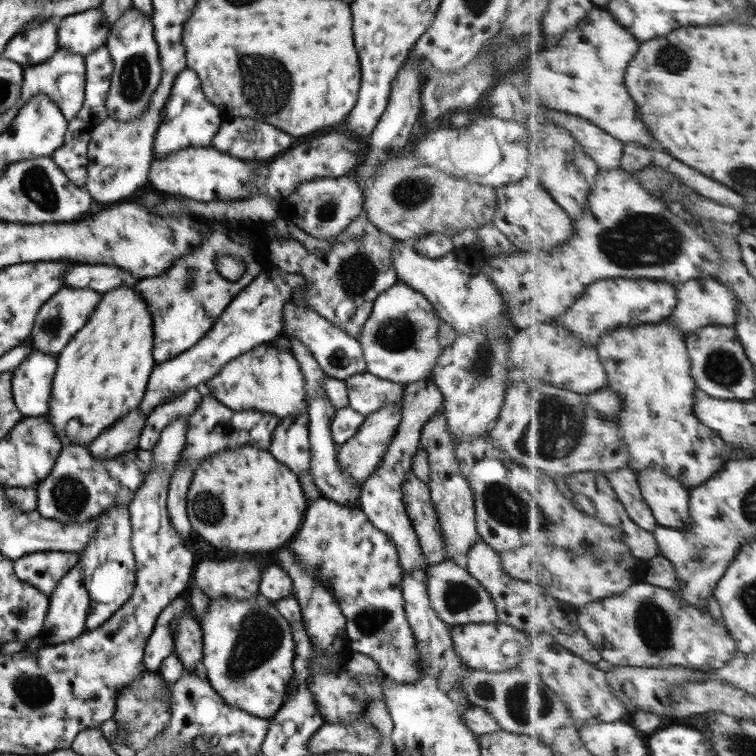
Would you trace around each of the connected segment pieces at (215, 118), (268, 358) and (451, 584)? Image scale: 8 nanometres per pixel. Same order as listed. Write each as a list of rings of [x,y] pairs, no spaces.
[[[186,68],[177,75],[168,102],[162,108],[162,122],[154,134],[154,159],[188,147],[211,146],[224,118],[214,103],[206,98],[201,87],[200,78],[194,70]]]
[[[256,346],[230,360],[218,374],[206,381],[206,386],[214,398],[236,412],[260,410],[274,414],[281,421],[292,414],[306,414],[308,409],[302,368],[289,350],[278,346]]]
[[[447,561],[442,565],[427,566],[426,589],[431,602],[431,607],[450,627],[466,625],[468,623],[496,623],[498,613],[490,593],[478,582],[464,566],[455,561]]]

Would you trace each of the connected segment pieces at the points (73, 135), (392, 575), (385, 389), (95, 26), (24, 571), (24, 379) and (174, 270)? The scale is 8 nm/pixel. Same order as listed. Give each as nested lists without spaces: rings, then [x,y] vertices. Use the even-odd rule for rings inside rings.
[[[76,116],[67,124],[64,144],[51,154],[58,168],[68,176],[70,182],[84,187],[88,178],[87,148],[89,145],[90,129],[92,126]]]
[[[321,497],[318,501],[308,504],[300,530],[298,530],[298,536],[296,536],[296,540],[292,542],[292,550],[294,550],[294,553],[297,555],[299,562],[301,562],[302,565],[306,565],[306,567],[310,567],[310,571],[312,571],[312,573],[316,573],[316,575],[318,575],[318,579],[322,579],[322,581],[324,581],[324,583],[326,583],[326,585],[332,589],[332,593],[336,595],[338,605],[340,605],[340,610],[342,611],[344,617],[346,617],[345,632],[347,633],[349,643],[344,651],[356,652],[370,656],[370,658],[375,660],[376,664],[380,666],[382,673],[384,673],[387,678],[390,678],[390,680],[398,682],[398,684],[406,685],[418,682],[418,680],[422,678],[422,672],[424,672],[424,669],[422,669],[422,659],[420,659],[420,653],[418,653],[418,641],[416,641],[416,638],[414,638],[412,627],[410,627],[410,623],[408,623],[406,620],[404,599],[402,594],[402,579],[404,574],[402,574],[402,567],[400,567],[398,551],[396,551],[394,543],[390,541],[390,537],[386,536],[386,533],[383,533],[382,530],[378,530],[378,527],[374,527],[372,522],[368,520],[368,517],[360,510],[358,506],[340,506],[340,504],[332,502],[332,500]]]
[[[354,374],[345,380],[349,406],[365,418],[384,405],[403,399],[404,385],[378,378],[374,374]]]
[[[100,7],[58,19],[58,48],[85,57],[105,46],[110,25]]]
[[[58,550],[38,551],[13,562],[14,574],[50,596],[60,579],[77,564],[77,553]]]
[[[33,350],[12,372],[14,402],[24,417],[49,414],[48,402],[52,396],[52,380],[56,368],[58,368],[57,354]]]
[[[206,230],[202,232],[200,245],[174,260],[166,271],[153,278],[140,279],[134,288],[146,301],[152,316],[154,361],[170,361],[201,341],[230,302],[263,271],[264,260],[251,241],[240,240],[227,232]],[[224,254],[238,256],[246,263],[246,272],[236,282],[229,282],[217,271],[214,258]]]

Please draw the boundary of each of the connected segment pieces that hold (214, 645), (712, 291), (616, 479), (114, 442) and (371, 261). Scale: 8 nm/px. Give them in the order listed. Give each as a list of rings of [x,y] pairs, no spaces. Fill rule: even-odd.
[[[260,592],[248,599],[230,597],[210,598],[208,609],[199,624],[202,628],[204,656],[202,672],[211,682],[210,686],[218,691],[224,703],[246,711],[261,719],[272,719],[280,710],[286,696],[286,688],[294,674],[295,642],[291,633],[291,624],[278,612],[275,602]]]
[[[697,279],[682,284],[679,290],[680,305],[670,322],[684,329],[686,336],[698,332],[706,326],[735,326],[738,323],[738,296],[717,279]]]
[[[631,467],[614,470],[610,473],[606,472],[605,474],[612,481],[612,486],[617,490],[622,502],[625,503],[630,516],[640,526],[654,532],[661,524],[643,495],[639,473]]]
[[[136,408],[121,420],[102,431],[88,446],[96,459],[114,459],[128,451],[139,449],[139,436],[146,427],[147,415]]]
[[[369,227],[358,238],[336,243],[325,253],[314,253],[308,251],[297,239],[279,236],[267,242],[266,259],[281,271],[296,272],[304,276],[306,282],[314,284],[306,292],[307,307],[332,325],[344,329],[350,337],[359,340],[362,335],[360,329],[370,316],[376,298],[399,282],[390,259],[396,242],[399,240],[388,233]]]

